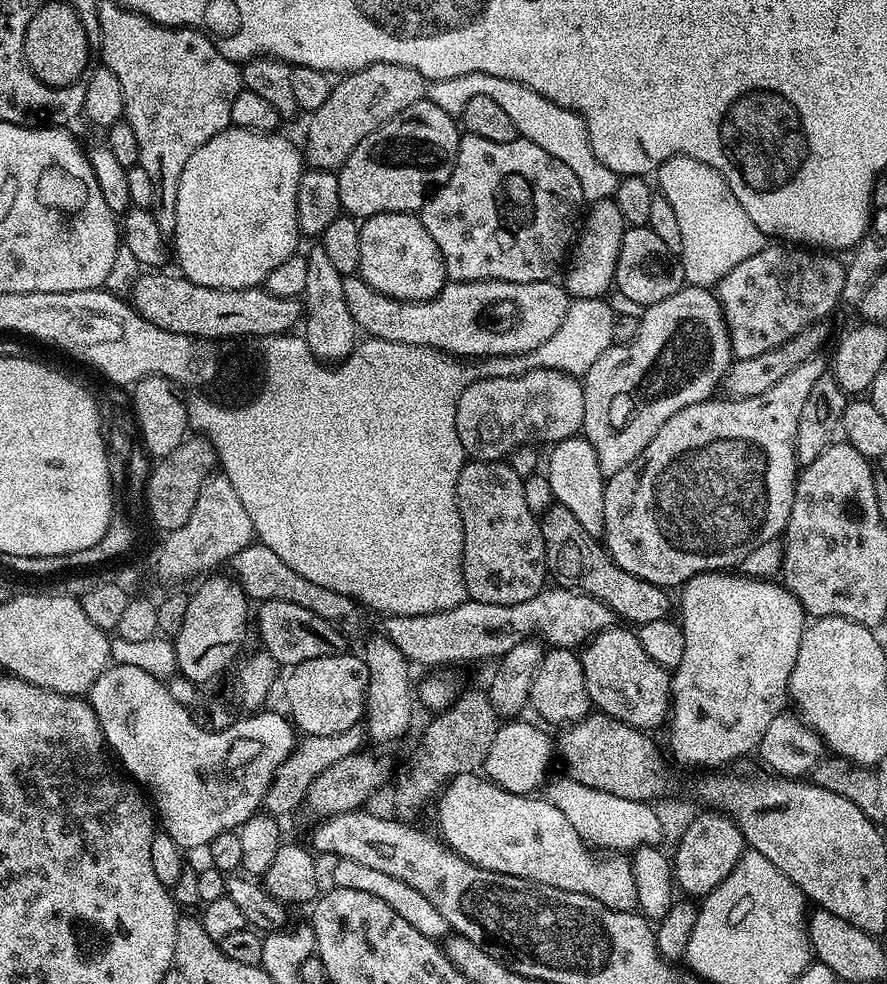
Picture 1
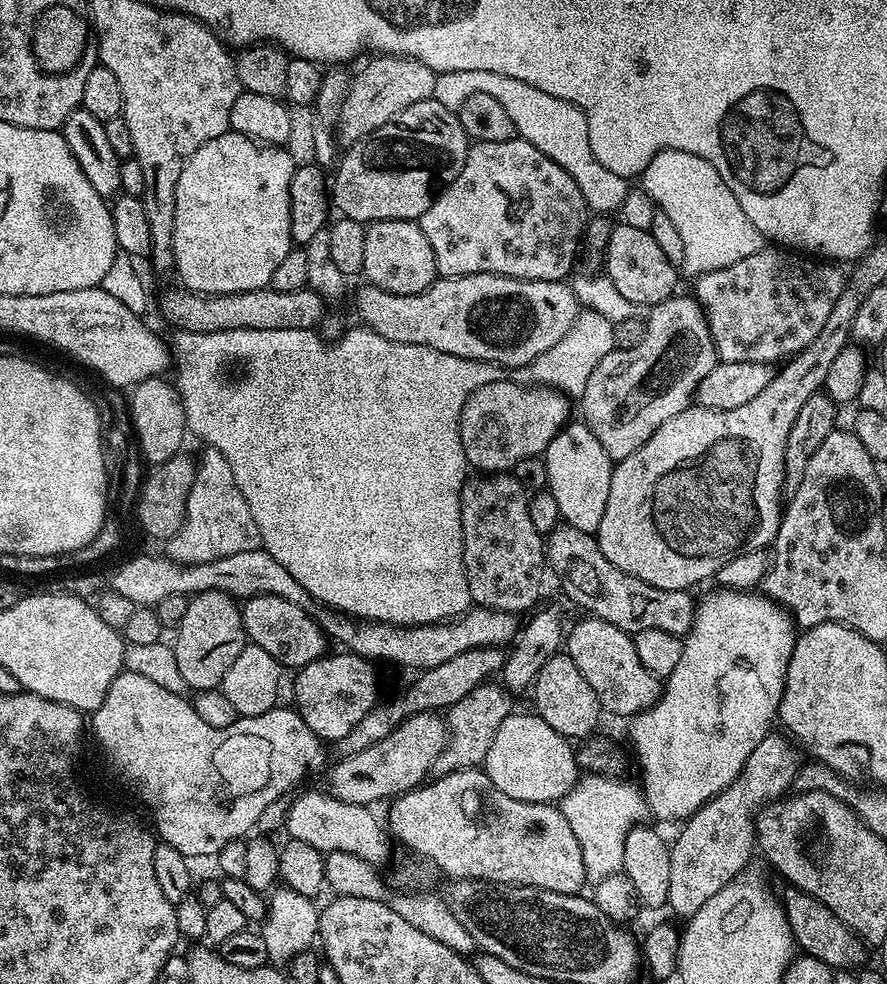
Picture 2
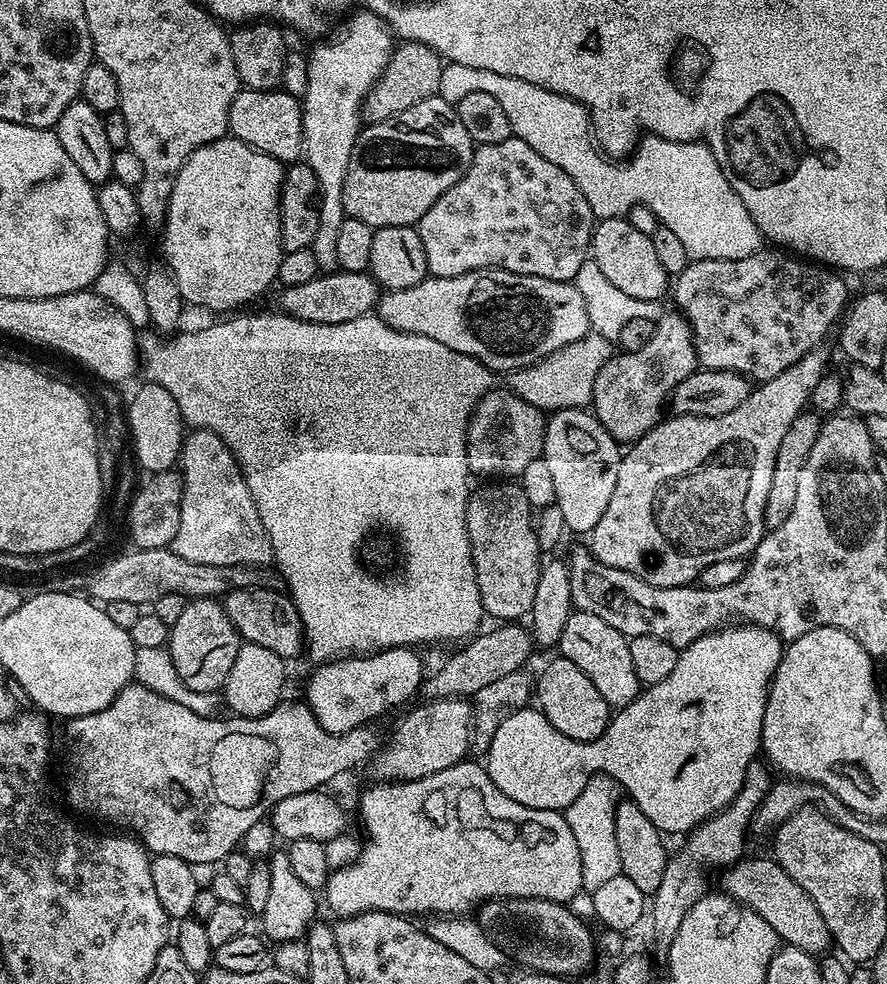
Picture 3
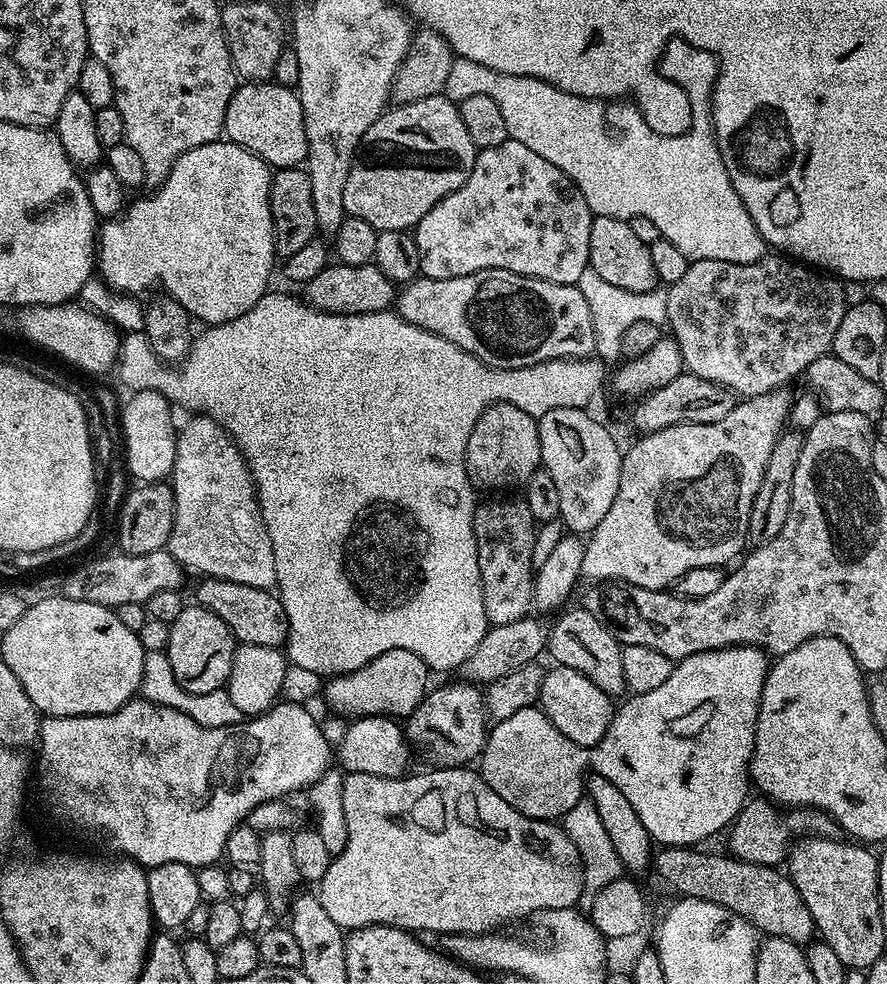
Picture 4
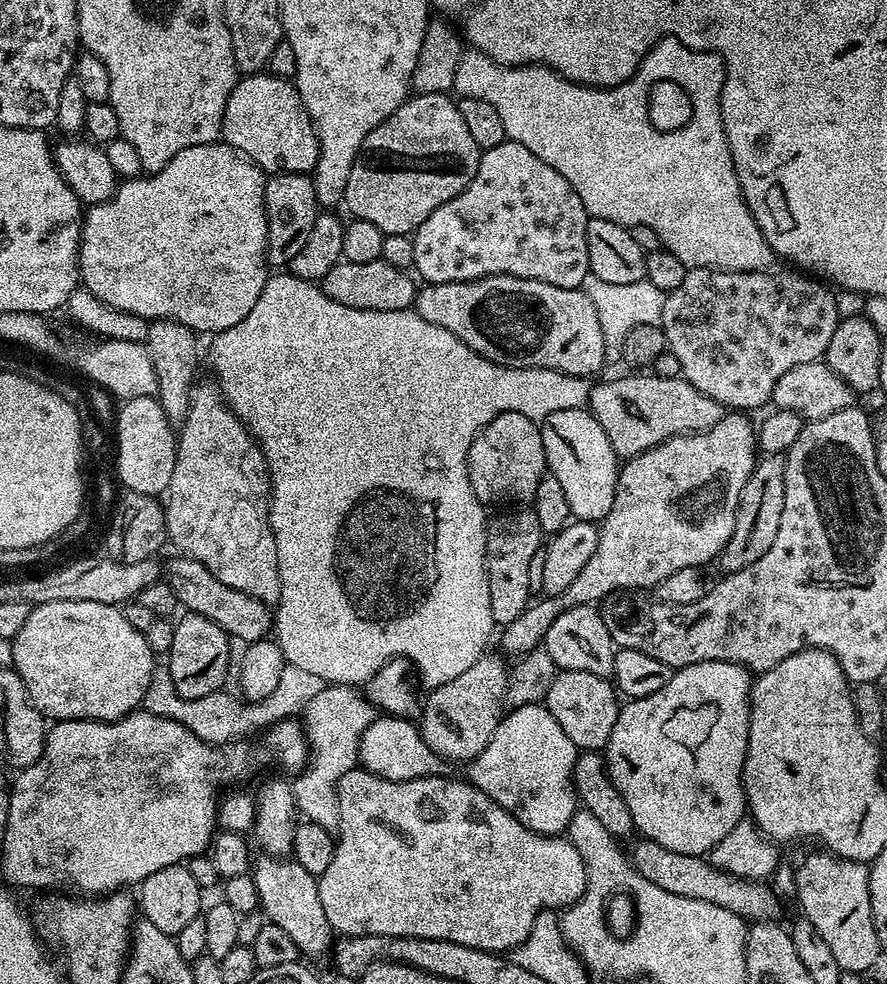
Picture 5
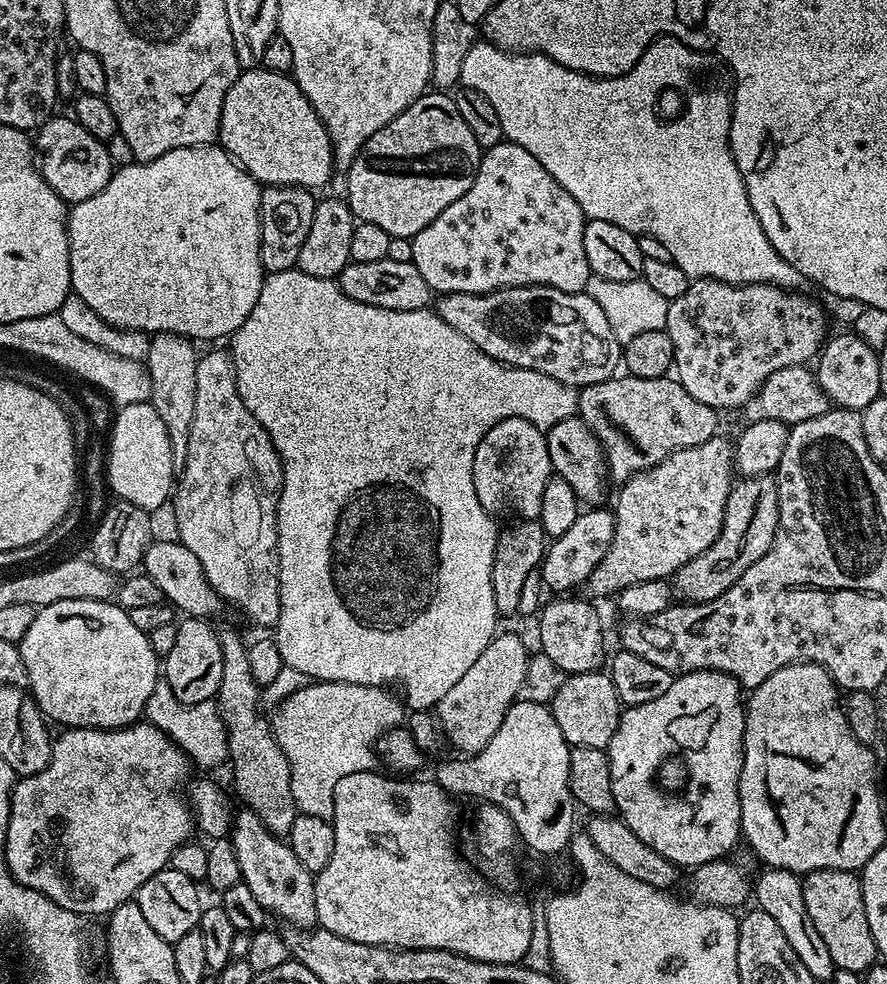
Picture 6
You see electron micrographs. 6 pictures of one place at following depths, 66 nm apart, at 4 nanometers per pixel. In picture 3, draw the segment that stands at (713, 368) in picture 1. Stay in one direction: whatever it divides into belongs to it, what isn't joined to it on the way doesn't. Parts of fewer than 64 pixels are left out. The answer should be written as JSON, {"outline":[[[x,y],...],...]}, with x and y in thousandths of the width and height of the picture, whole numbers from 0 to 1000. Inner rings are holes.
{"outline":[[[750,316],[740,326],[737,343],[724,352],[718,358],[699,358],[685,366],[679,376],[674,376],[674,384],[670,388],[670,400],[667,401],[666,418],[673,427],[696,449],[716,449],[723,443],[727,443],[732,437],[746,426],[744,414],[750,414],[751,408],[756,403],[758,397],[773,384],[778,384],[780,378],[786,377],[785,353],[780,347],[780,332],[771,324],[766,316]]]}

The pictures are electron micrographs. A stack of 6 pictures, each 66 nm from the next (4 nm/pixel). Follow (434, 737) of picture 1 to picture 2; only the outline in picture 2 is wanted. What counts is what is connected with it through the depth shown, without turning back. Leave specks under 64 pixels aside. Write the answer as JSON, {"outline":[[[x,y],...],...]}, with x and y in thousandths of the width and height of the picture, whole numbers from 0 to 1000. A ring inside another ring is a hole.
{"outline":[[[545,693],[504,721],[505,753],[502,754],[501,765],[494,773],[501,785],[516,785],[520,780],[541,780],[552,762],[552,754],[557,754],[557,746],[561,746],[561,738],[566,738],[566,734],[578,723],[578,708],[573,700],[563,694],[555,694],[557,693]]]}

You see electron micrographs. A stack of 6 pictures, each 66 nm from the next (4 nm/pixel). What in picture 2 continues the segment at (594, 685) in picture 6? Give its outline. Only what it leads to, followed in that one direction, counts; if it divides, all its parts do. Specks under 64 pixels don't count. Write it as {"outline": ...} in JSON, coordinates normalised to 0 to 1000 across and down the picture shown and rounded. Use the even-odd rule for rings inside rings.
{"outline":[[[639,665],[625,666],[620,673],[616,673],[616,677],[611,677],[598,700],[598,707],[604,710],[603,727],[610,728],[619,738],[629,742],[629,746],[641,750],[666,749],[671,745],[667,743],[671,742],[672,735],[679,729],[674,705],[670,705],[665,693],[656,689],[656,681],[647,677]]]}

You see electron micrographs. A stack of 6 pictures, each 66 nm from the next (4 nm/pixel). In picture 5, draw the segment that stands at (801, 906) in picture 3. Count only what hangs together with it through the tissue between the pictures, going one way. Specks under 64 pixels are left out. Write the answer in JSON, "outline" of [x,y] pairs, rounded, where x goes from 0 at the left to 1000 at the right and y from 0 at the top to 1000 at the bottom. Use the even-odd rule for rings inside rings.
{"outline":[[[722,852],[718,855],[710,865],[710,877],[719,888],[724,888],[724,892],[728,892],[728,896],[737,896],[737,900],[746,900],[746,904],[755,904],[755,909],[764,909],[769,913],[805,917],[805,921],[814,921],[814,925],[823,925],[843,937],[870,937],[876,934],[880,912],[874,905],[870,908],[865,897],[834,894],[828,888],[805,881],[794,870],[764,868],[760,864],[751,864],[751,860],[742,860],[742,856],[736,854]]]}

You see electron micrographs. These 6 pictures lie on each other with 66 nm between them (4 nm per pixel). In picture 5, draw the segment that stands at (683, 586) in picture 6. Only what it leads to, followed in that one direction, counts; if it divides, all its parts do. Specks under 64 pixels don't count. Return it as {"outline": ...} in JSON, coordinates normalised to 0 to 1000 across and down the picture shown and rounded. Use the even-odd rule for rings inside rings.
{"outline":[[[862,462],[846,482],[846,486],[837,498],[834,517],[828,533],[828,543],[823,545],[823,551],[818,551],[818,555],[812,560],[809,566],[813,582],[831,581],[846,575],[846,571],[855,571],[855,567],[859,567],[859,563],[864,563],[864,559],[868,559],[873,547],[877,547],[877,534],[882,530],[882,514],[886,510],[886,474],[884,470],[883,462]]]}

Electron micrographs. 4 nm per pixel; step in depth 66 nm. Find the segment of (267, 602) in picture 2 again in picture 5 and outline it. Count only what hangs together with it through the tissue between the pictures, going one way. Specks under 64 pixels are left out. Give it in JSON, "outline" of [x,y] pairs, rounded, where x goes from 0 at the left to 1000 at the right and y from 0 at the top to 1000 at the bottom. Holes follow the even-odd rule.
{"outline":[[[195,564],[195,569],[184,574],[183,589],[196,600],[198,613],[204,619],[211,620],[218,626],[237,628],[263,651],[275,650],[282,655],[289,650],[297,650],[308,641],[309,622],[303,615],[297,614],[291,608],[282,604],[273,604],[273,600],[264,600],[255,596],[255,591],[246,591],[228,571],[213,565]]]}

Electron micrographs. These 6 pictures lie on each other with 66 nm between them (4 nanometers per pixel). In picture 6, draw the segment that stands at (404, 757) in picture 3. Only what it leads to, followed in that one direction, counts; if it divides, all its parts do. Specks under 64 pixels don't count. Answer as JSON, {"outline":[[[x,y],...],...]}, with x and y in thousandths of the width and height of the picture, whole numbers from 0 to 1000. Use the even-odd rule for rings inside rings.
{"outline":[[[565,641],[555,649],[552,657],[548,657],[548,661],[543,661],[543,665],[539,665],[534,677],[530,677],[530,681],[525,681],[525,685],[521,685],[520,691],[492,715],[489,728],[499,747],[504,751],[506,748],[511,758],[519,763],[515,765],[536,766],[541,764],[552,754],[552,750],[557,750],[561,738],[566,738],[566,730],[573,725],[575,717],[582,714],[586,706],[589,689],[593,685],[596,666],[598,660],[591,655],[589,647],[581,646],[577,642]]]}

